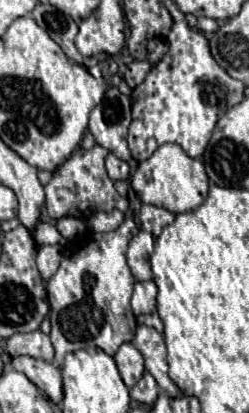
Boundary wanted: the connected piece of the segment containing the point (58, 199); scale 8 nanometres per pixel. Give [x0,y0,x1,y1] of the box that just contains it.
[45,145,129,219]

